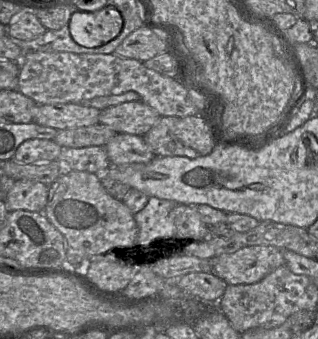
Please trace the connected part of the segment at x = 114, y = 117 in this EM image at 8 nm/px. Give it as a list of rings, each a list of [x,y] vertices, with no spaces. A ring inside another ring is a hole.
[[[143,101],[120,103],[100,111],[99,123],[118,134],[144,136],[161,115]]]

